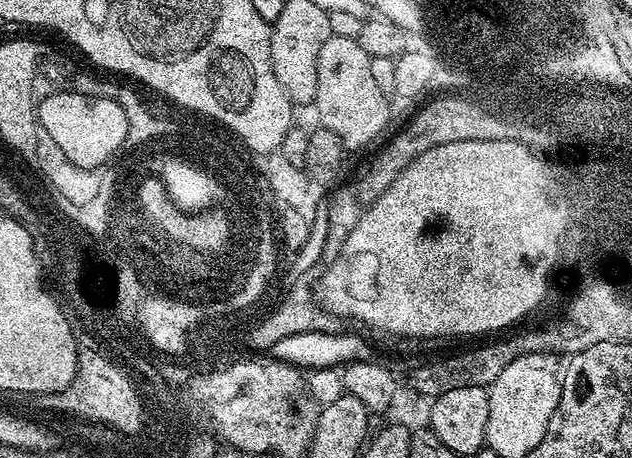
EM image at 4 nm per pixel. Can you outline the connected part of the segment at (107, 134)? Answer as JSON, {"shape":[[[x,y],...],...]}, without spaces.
{"shape":[[[60,91],[40,102],[40,124],[46,129],[50,141],[62,149],[62,153],[75,167],[91,168],[100,163],[124,136],[124,115],[112,103],[86,100]]]}

